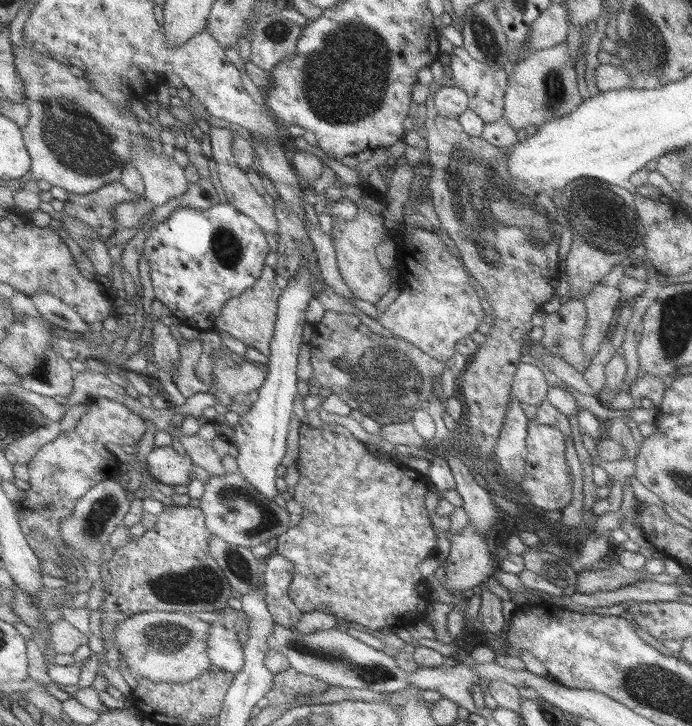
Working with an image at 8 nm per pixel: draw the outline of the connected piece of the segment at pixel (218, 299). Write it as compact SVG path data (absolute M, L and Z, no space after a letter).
M227 202L212 206L208 210L200 210L195 208L180 208L175 210L172 216L166 222L160 222L148 236L148 242L145 248L145 256L151 268L151 278L155 289L156 300L164 303L173 315L180 318L182 323L185 323L198 331L210 331L215 327L216 321L223 314L224 306L231 302L234 298L238 298L242 293L246 293L248 289L256 286L256 283L263 277L266 270L266 258L272 254L270 250L270 242L268 242L268 234L255 220L247 219L243 212L240 212L239 207Z

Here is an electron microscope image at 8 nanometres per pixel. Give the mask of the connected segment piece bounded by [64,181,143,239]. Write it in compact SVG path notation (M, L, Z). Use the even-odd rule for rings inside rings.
M122 181L112 183L111 185L106 185L103 189L96 191L95 193L90 193L87 195L77 195L71 193L69 199L65 202L64 212L78 218L80 222L86 222L88 226L96 228L96 232L102 236L102 238L112 238L118 228L118 223L116 223L116 206L124 204L124 202L139 201L143 196L138 193L130 191Z

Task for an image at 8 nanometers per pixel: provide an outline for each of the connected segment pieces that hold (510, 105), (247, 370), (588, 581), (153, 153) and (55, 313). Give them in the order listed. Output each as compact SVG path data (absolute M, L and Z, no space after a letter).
M566 41L532 52L523 62L516 63L514 72L510 74L503 101L504 117L518 132L521 128L538 128L550 119L570 115L583 102L576 75Z
M243 362L214 369L218 387L232 398L239 398L240 394L248 395L254 390L261 390L269 375L264 365Z
M612 563L608 566L608 570L595 569L589 572L580 572L573 592L576 594L594 594L599 591L614 591L645 580L653 580L653 576L645 571L631 572L619 563Z
M136 145L131 160L146 182L147 191L144 197L157 207L184 196L191 189L187 168L176 162L171 155L165 154L160 147L148 149Z
M38 293L31 297L38 311L55 325L80 334L90 331L90 323L60 297L52 293Z

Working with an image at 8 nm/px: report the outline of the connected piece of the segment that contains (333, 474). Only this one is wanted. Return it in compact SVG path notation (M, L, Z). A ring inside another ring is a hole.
M325 423L322 429L304 424L300 428L300 457L298 468L301 472L299 482L295 486L296 494L294 499L305 507L304 520L300 526L292 528L289 532L282 534L277 542L277 550L282 556L294 562L295 578L291 587L291 597L294 602L305 612L312 612L314 609L328 611L336 615L336 618L347 620L349 623L356 622L360 626L366 626L370 630L378 630L386 627L404 628L412 622L426 619L426 614L430 609L429 591L426 579L421 576L417 569L418 564L425 561L430 552L438 547L438 534L431 526L431 519L425 506L425 498L428 494L429 481L427 476L408 468L404 463L396 461L393 457L387 460L380 460L373 455L364 443L360 442L350 430L336 423Z

